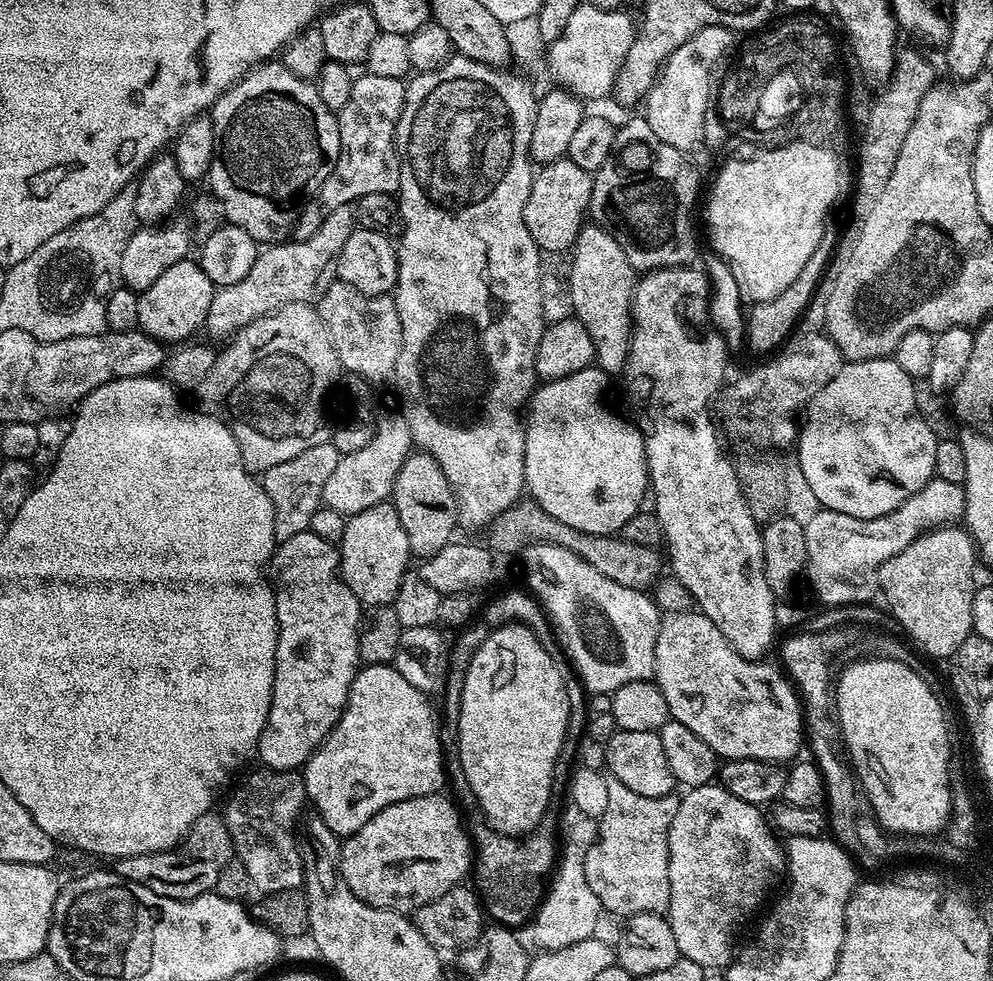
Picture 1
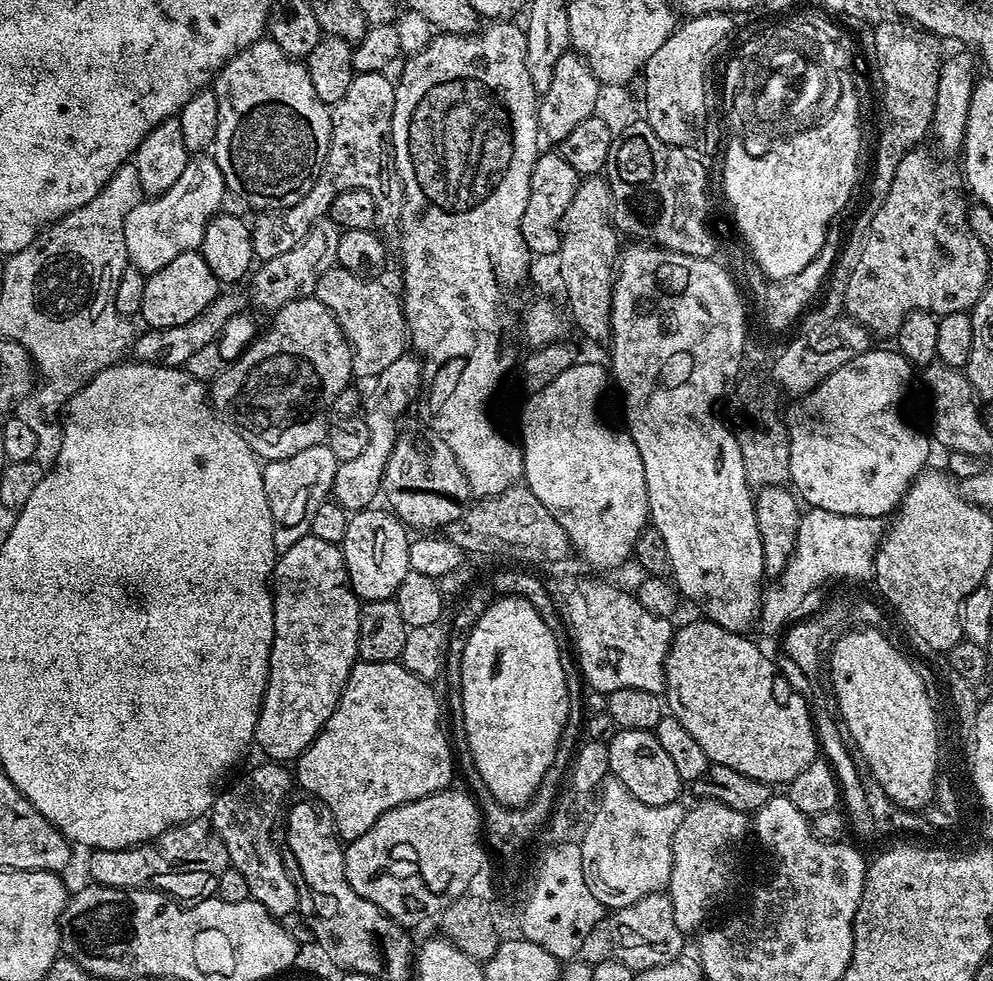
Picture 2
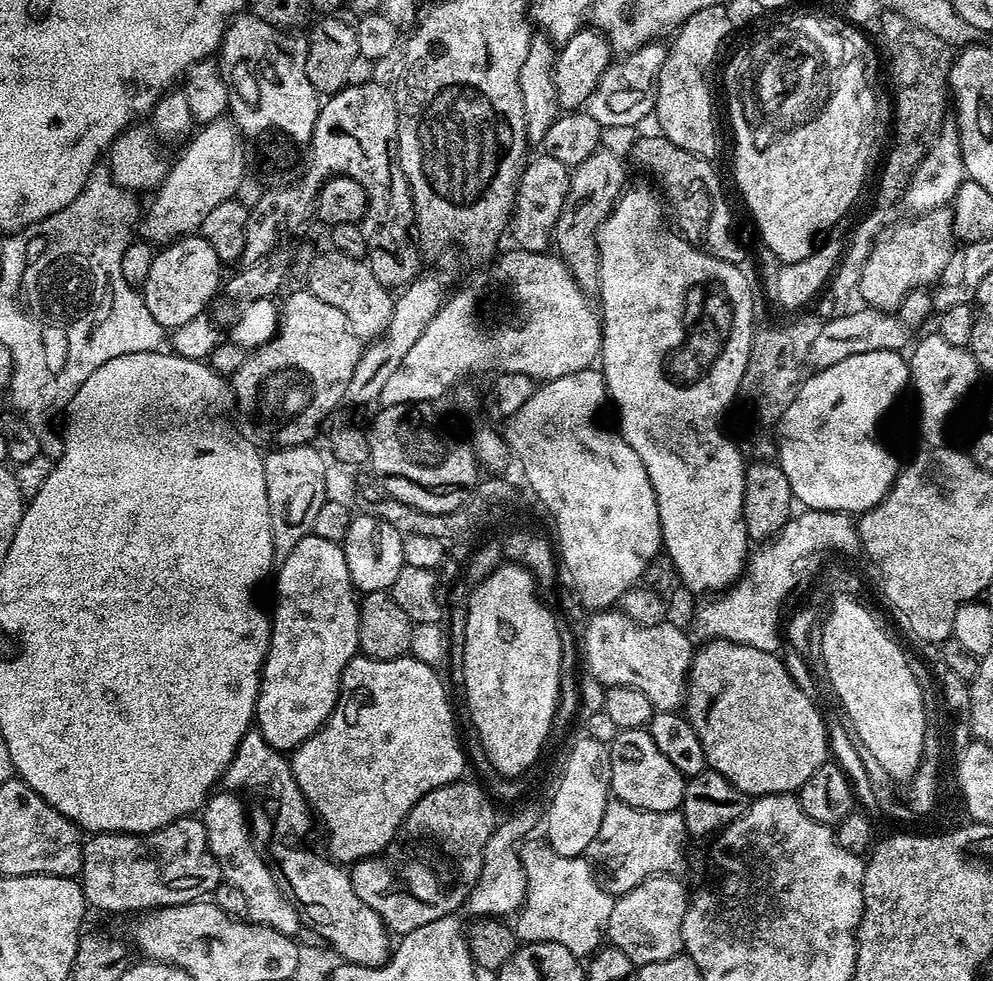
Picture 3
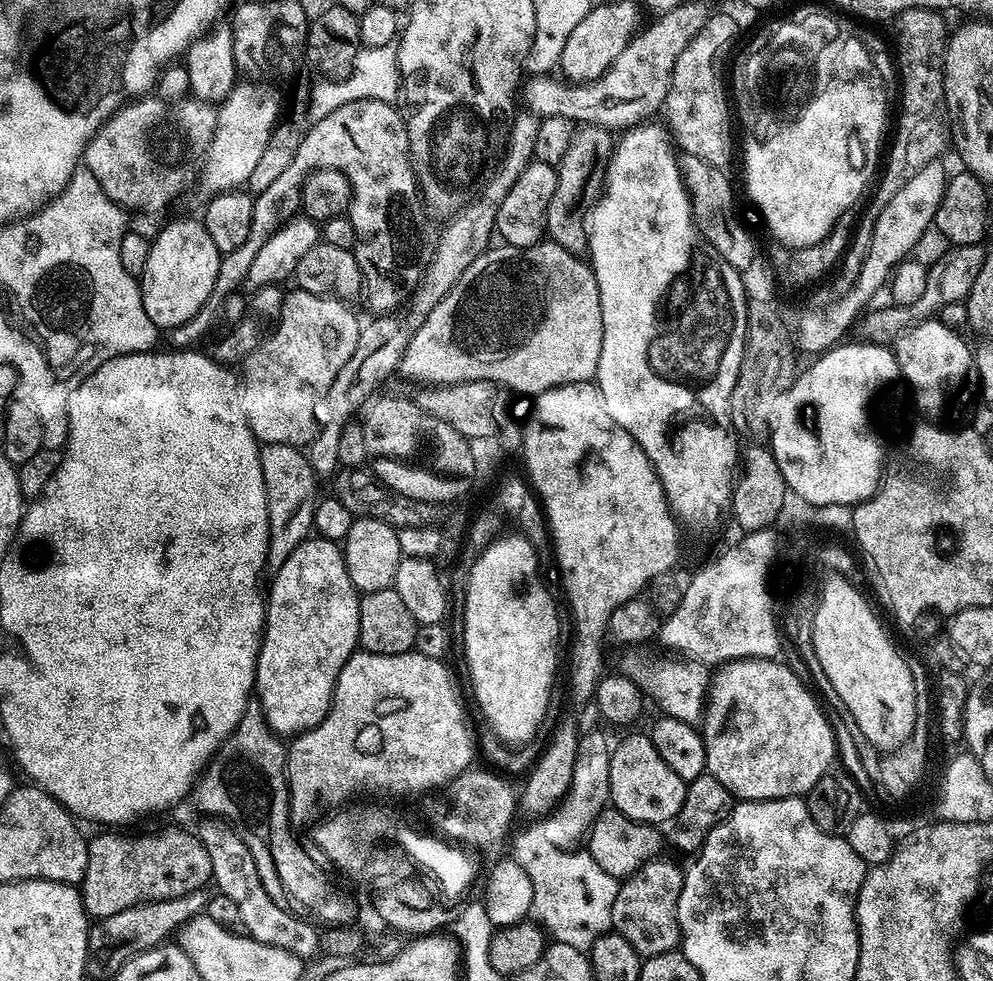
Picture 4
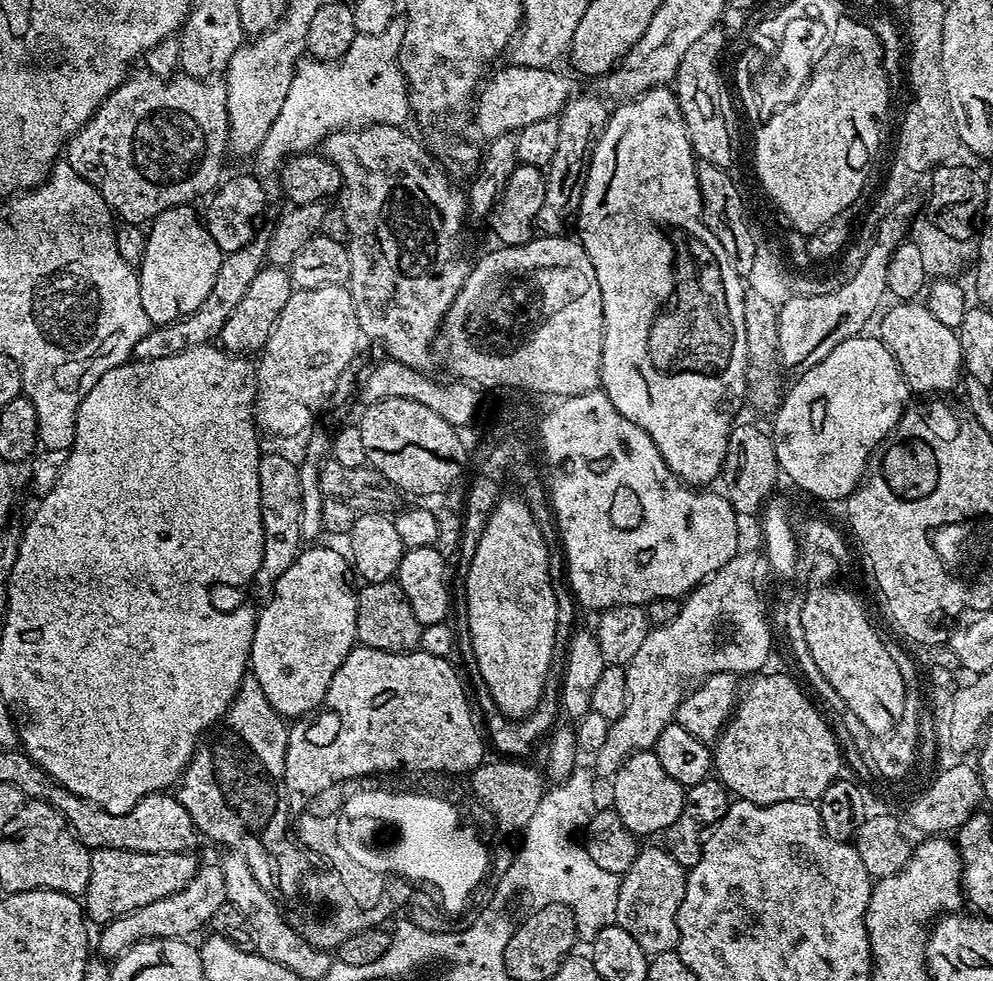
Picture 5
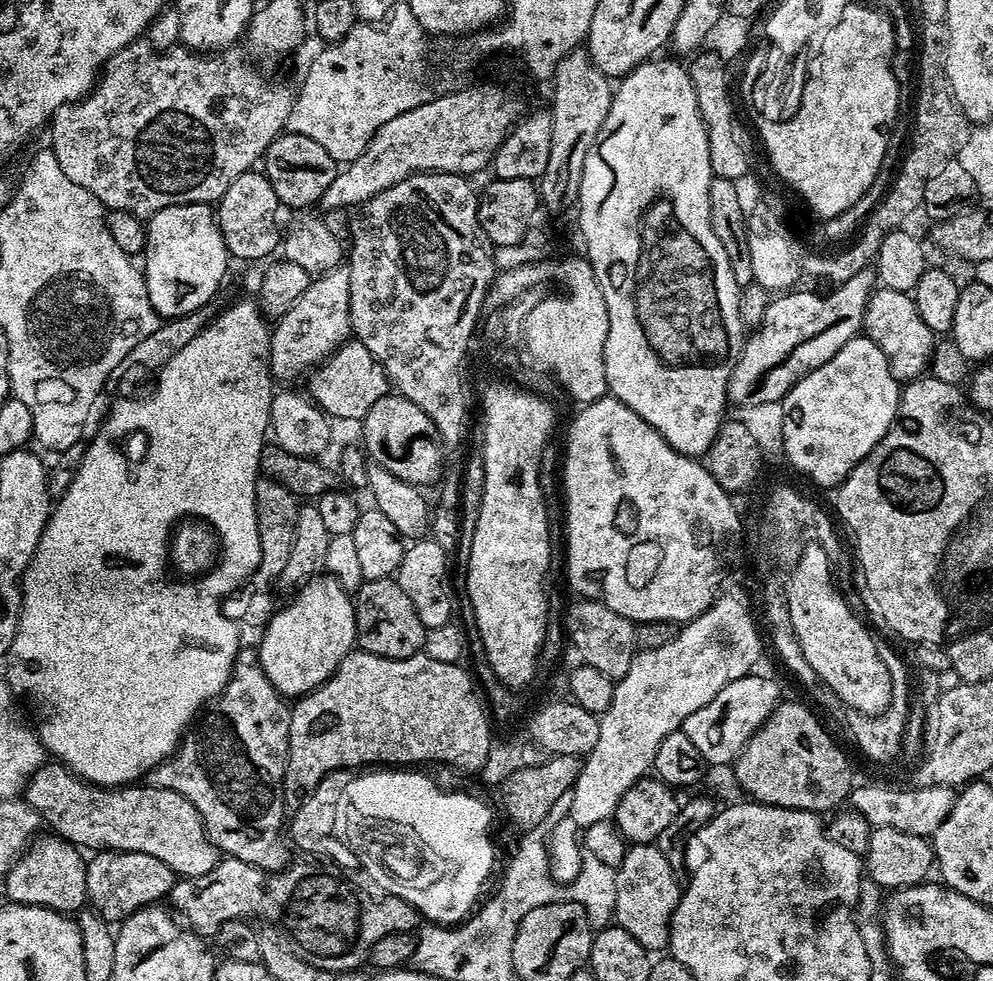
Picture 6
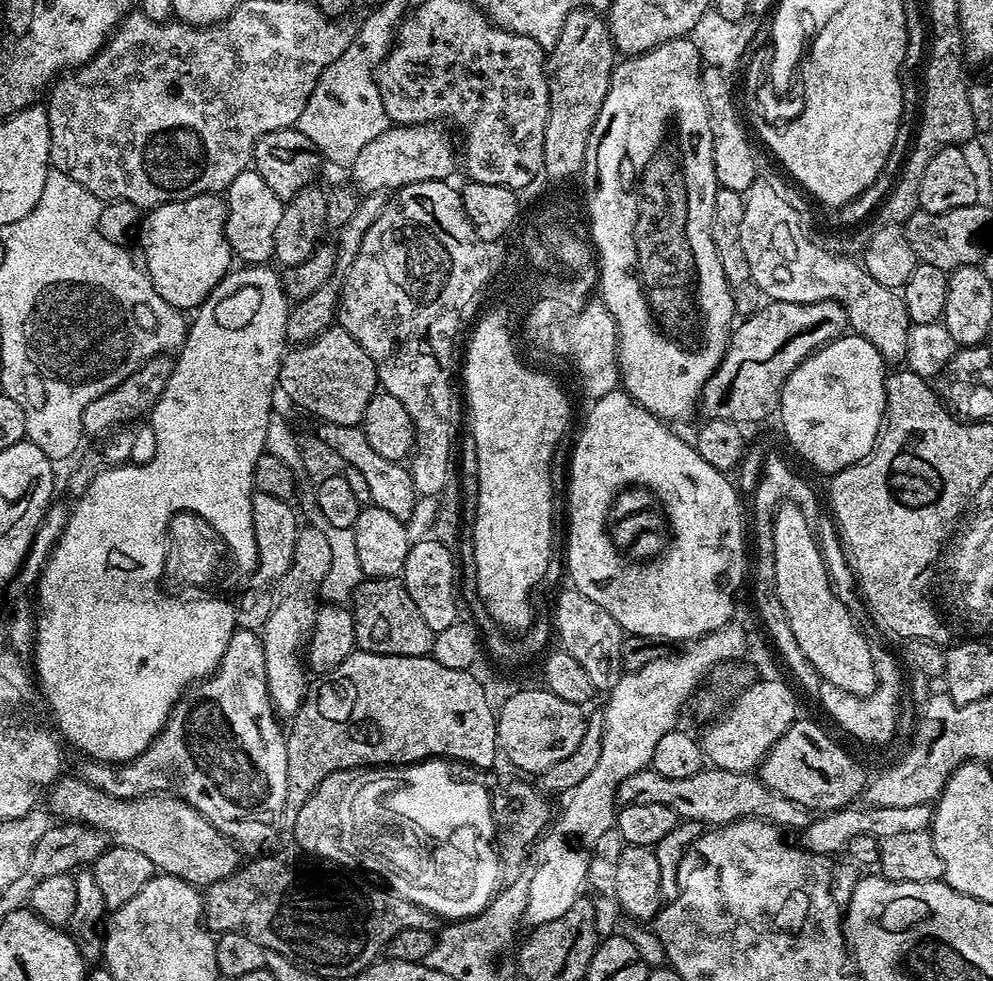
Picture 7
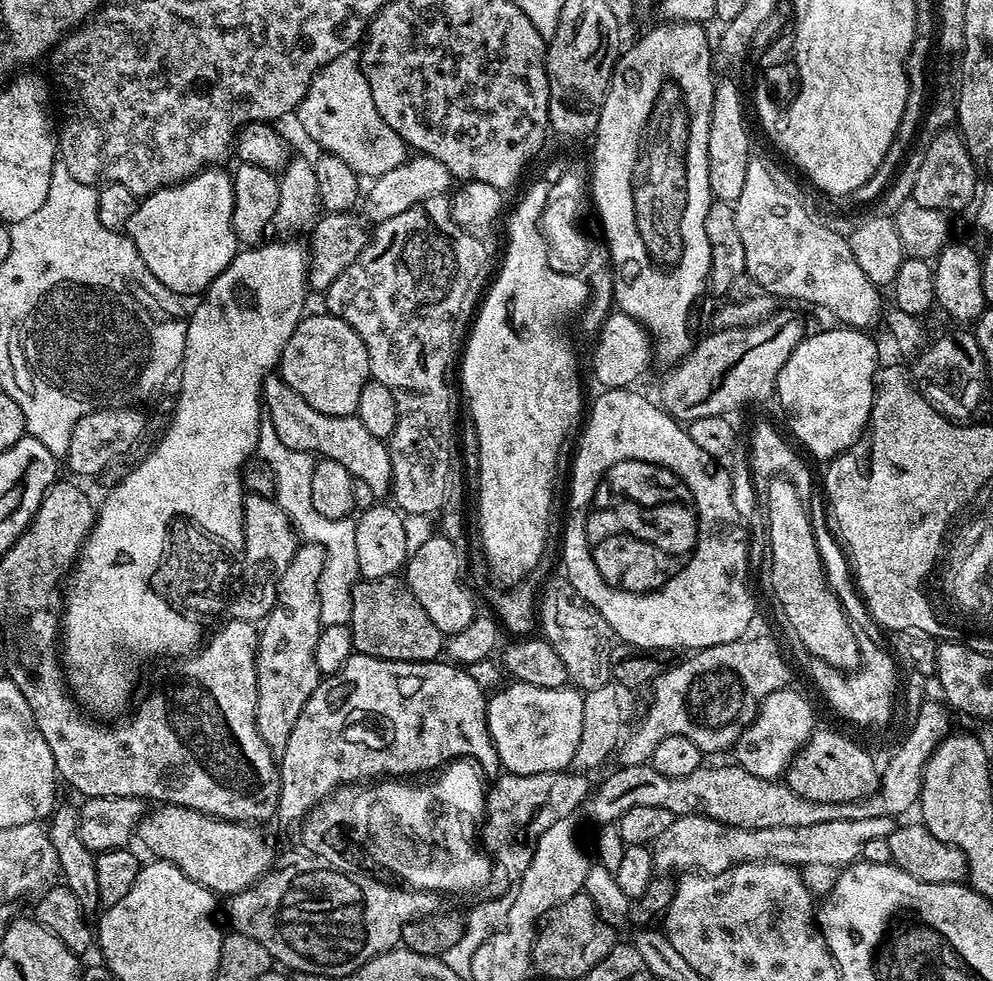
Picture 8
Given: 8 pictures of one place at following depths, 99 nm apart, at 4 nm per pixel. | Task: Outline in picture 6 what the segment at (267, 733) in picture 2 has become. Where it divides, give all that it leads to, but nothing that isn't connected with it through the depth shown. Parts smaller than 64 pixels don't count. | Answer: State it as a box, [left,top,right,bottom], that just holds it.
[258,574,356,698]

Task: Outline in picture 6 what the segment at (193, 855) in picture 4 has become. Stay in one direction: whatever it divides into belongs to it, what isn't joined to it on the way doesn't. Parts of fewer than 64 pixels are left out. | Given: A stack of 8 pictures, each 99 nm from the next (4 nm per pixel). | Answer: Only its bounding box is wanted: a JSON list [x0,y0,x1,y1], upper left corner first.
[86,850,178,922]

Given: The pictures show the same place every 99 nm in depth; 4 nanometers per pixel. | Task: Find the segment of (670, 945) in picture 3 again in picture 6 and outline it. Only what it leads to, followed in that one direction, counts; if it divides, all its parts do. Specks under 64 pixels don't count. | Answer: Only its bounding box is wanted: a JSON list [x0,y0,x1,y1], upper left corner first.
[615,843,682,954]

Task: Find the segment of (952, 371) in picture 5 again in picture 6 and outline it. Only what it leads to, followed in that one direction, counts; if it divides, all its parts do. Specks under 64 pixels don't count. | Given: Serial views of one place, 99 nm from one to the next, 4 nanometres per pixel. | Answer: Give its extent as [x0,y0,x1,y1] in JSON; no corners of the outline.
[862,287,938,381]

